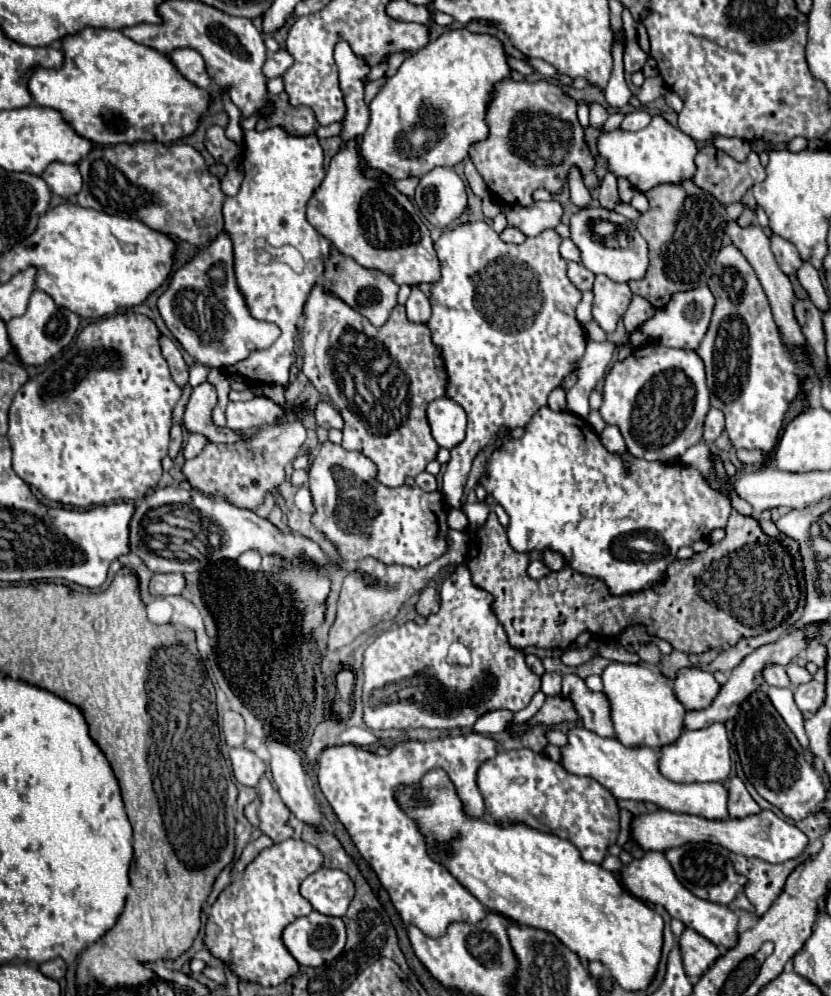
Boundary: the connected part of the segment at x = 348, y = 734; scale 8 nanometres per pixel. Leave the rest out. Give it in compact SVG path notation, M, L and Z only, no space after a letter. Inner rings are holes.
M354 726L354 728L348 728L348 730L344 730L340 734L340 742L342 744L356 744L356 746L362 746L364 748L364 746L376 744L378 742L378 736L372 730L368 730L368 728Z

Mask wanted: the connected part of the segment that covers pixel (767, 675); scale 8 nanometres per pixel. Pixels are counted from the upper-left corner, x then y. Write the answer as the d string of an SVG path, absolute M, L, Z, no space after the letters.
M768 666L768 668L764 668L762 674L764 674L764 680L770 686L780 686L780 688L784 688L784 686L790 688L792 686L792 682L790 682L784 666Z

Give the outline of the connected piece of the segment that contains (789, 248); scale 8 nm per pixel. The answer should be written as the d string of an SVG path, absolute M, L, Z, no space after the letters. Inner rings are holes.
M772 236L770 242L772 242L772 254L774 254L780 270L788 276L796 274L798 268L802 266L802 258L800 258L798 250L788 240L784 240L780 236Z

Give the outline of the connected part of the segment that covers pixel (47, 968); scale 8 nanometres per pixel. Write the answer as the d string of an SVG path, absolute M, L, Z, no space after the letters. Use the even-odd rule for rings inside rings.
M52 958L48 962L42 962L38 968L44 976L54 978L54 980L60 980L66 974L66 962L62 958Z

